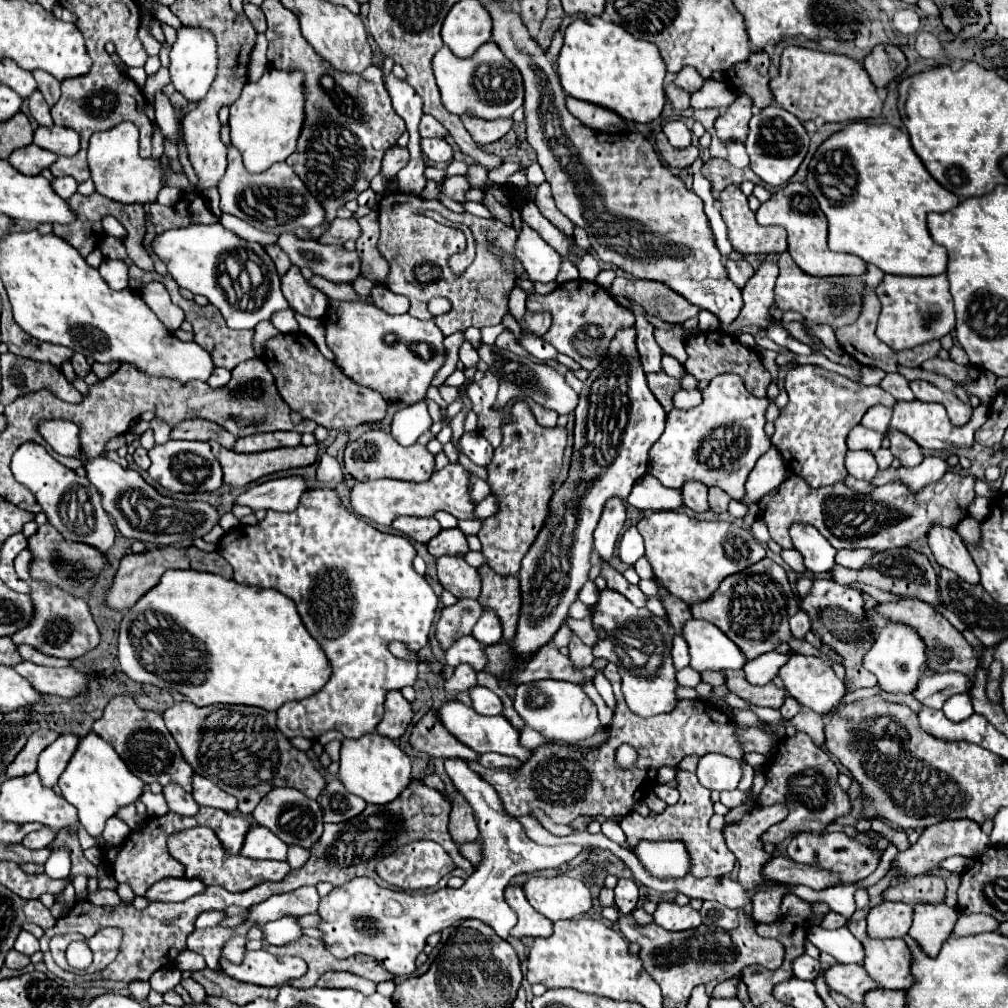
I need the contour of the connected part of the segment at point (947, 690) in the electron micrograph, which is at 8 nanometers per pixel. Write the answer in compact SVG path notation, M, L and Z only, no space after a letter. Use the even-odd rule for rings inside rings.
M954 673L954 675L932 675L922 677L918 681L918 687L912 691L912 695L930 709L942 709L948 697L966 693L968 691L968 679L966 675Z

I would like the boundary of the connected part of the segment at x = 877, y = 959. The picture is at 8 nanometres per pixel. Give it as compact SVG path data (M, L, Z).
M866 919L850 921L848 929L864 943L864 969L884 989L910 989L914 977L910 975L912 955L904 939L868 939Z

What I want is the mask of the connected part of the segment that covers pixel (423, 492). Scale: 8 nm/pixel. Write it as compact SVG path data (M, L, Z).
M448 463L444 469L436 471L430 481L426 483L402 483L394 479L378 479L378 481L366 481L356 483L350 491L352 507L358 515L390 527L392 521L400 515L406 517L432 517L436 511L448 511L458 519L476 519L474 507L476 503L470 497L468 491L470 485L470 473L460 463Z

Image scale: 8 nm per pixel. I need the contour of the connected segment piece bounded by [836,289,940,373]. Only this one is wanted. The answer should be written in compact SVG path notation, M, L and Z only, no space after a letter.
M864 289L864 295L862 295L862 311L858 315L858 319L854 323L850 323L848 327L840 327L836 329L836 339L840 341L840 345L844 347L844 351L856 359L858 363L862 365L868 365L868 367L878 367L886 373L894 373L898 369L898 365L904 365L904 367L920 367L924 361L932 359L938 355L940 351L940 341L930 341L930 343L924 343L924 345L918 345L914 349L906 349L906 351L892 351L886 343L882 343L878 337L876 337L876 321L878 321L878 305L880 305L880 299L876 295L874 289Z

